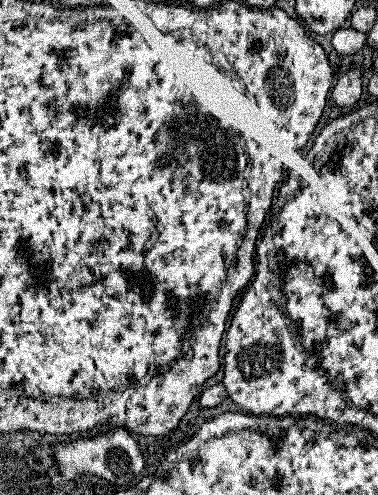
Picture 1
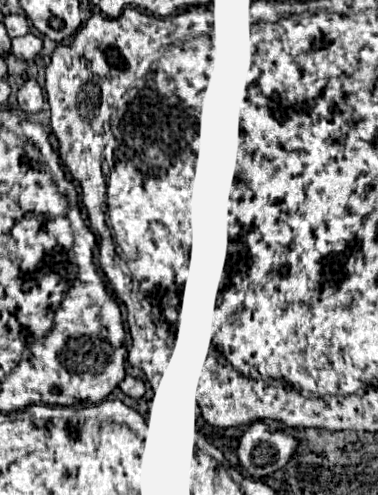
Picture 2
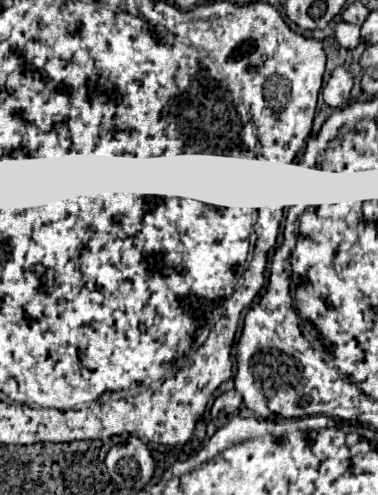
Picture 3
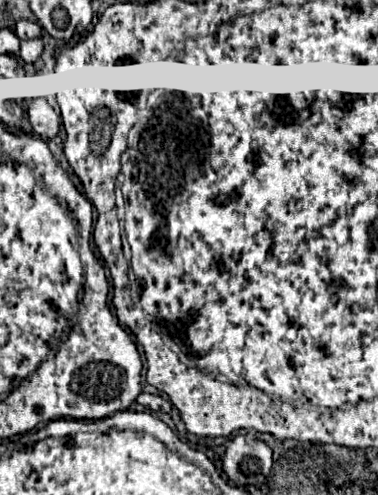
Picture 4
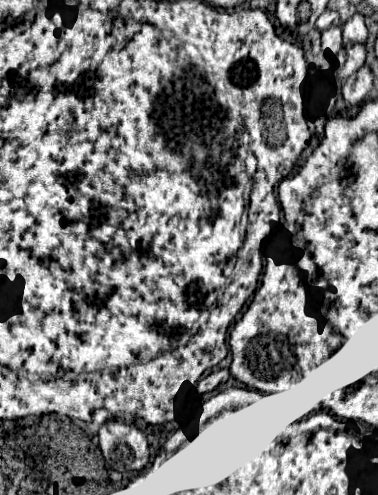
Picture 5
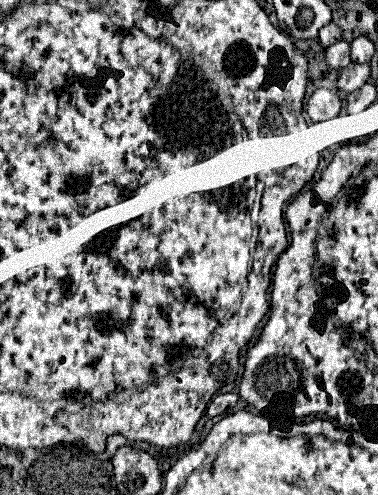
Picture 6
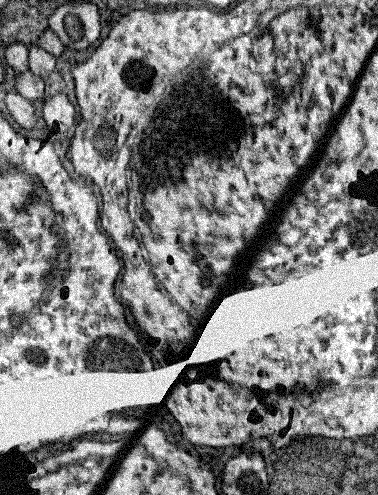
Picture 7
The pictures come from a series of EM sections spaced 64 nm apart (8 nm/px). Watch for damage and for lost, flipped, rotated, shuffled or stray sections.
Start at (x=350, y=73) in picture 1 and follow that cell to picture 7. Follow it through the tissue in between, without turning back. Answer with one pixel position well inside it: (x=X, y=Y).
(x=58, y=112)

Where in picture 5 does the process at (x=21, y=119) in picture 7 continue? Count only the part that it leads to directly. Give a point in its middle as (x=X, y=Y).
(x=355, y=90)

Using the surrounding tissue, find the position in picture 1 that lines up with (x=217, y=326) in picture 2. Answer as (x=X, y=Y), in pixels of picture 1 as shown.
(x=164, y=336)

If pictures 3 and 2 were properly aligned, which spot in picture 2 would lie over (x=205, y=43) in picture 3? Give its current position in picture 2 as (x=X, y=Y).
(x=147, y=50)

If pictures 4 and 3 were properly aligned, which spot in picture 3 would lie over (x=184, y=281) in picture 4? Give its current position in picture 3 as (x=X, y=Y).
(x=194, y=270)

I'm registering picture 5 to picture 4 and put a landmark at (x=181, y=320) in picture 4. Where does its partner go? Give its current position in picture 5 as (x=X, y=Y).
(x=193, y=292)

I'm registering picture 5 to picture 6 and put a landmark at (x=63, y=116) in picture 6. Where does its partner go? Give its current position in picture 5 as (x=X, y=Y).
(x=61, y=117)

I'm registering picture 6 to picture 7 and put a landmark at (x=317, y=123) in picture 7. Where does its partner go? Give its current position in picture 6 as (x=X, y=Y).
(x=66, y=117)

